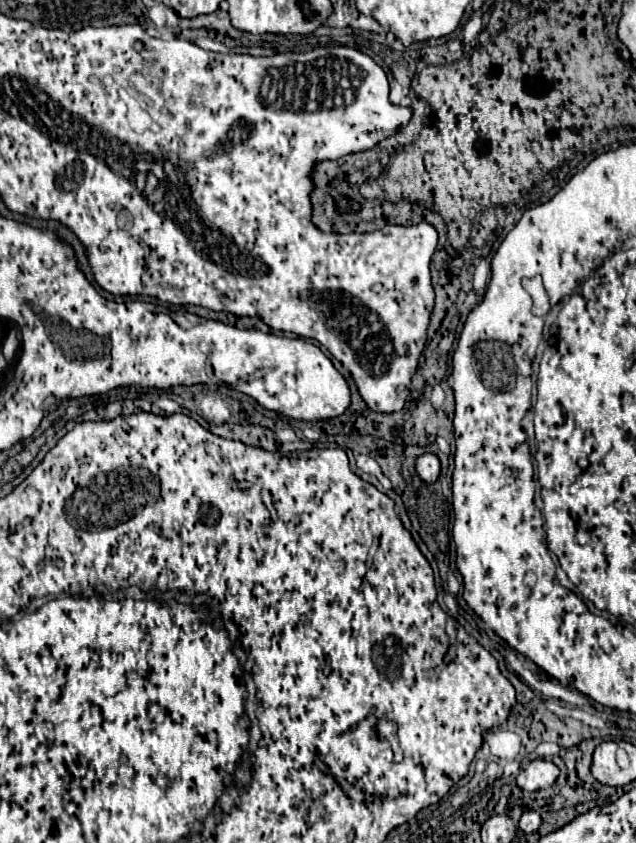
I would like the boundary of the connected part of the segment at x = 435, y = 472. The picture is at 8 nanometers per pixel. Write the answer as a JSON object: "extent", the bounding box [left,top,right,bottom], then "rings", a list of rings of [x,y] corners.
{"extent":[415,453,441,483],"rings":[[[431,453],[421,455],[417,459],[417,463],[415,463],[415,469],[417,469],[419,479],[425,481],[425,483],[435,483],[439,479],[439,471],[441,471],[439,459],[435,455],[431,455]]]}

